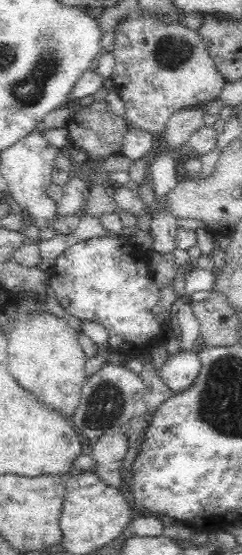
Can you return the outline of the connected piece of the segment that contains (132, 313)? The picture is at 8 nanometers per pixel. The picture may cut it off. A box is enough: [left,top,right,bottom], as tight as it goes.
[47,236,166,354]

